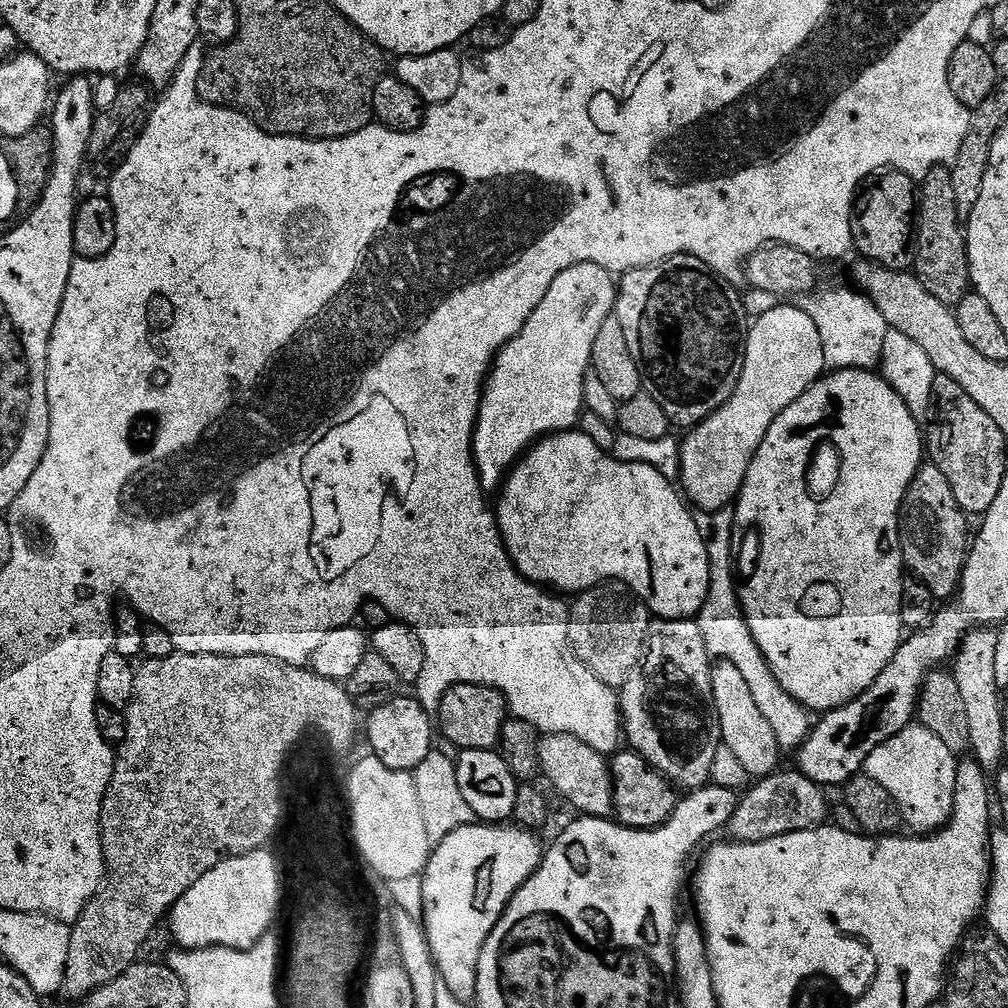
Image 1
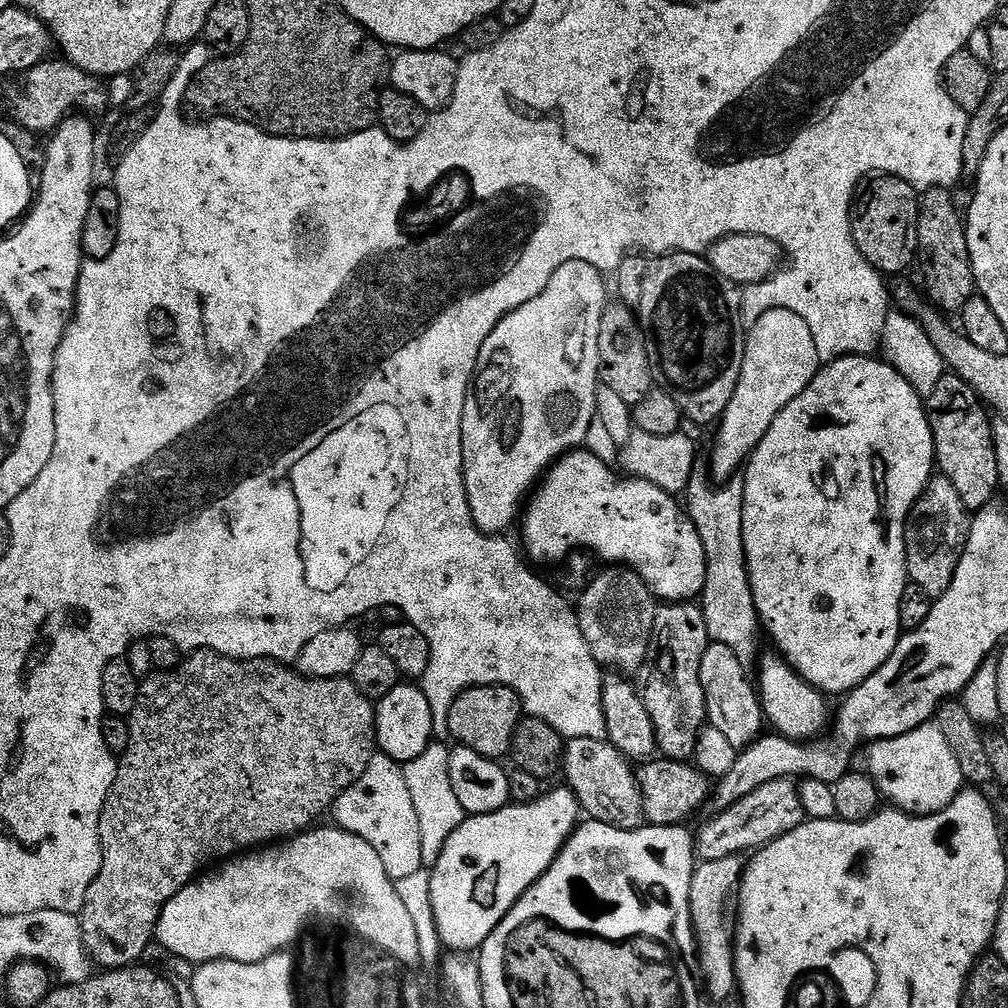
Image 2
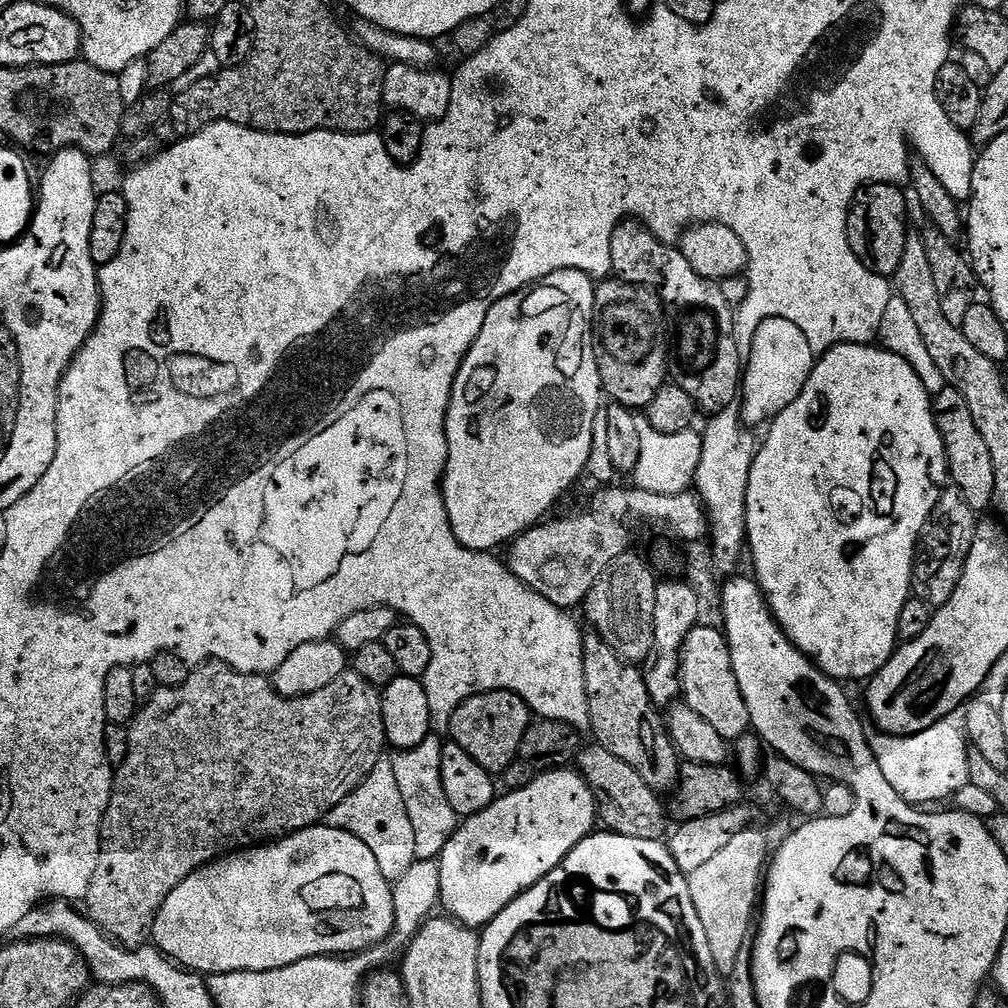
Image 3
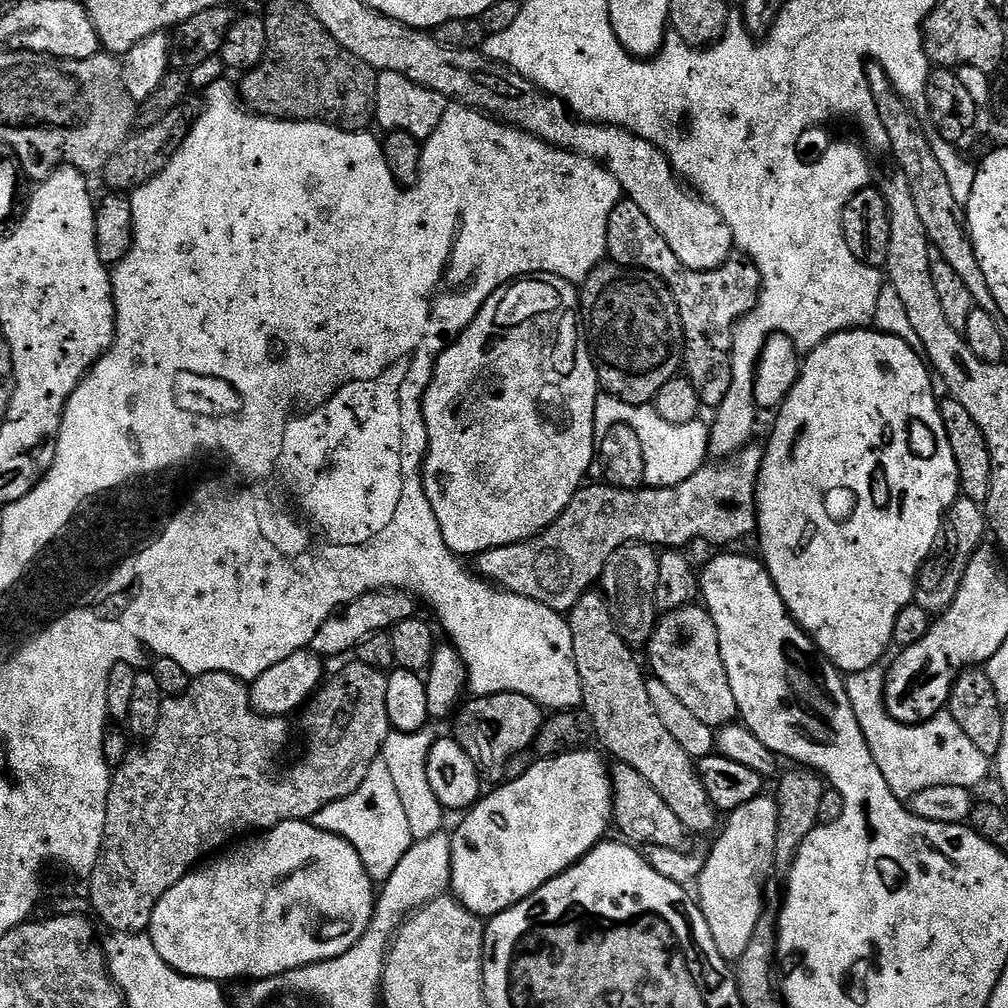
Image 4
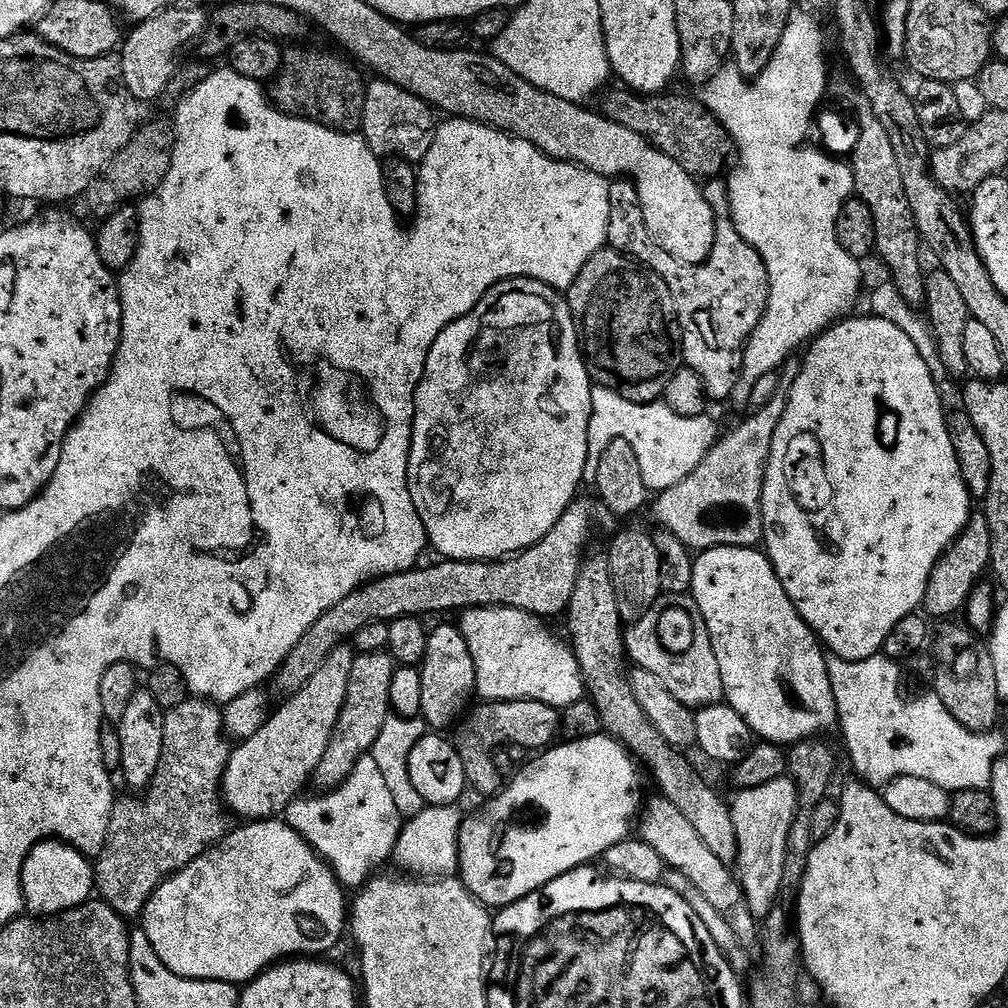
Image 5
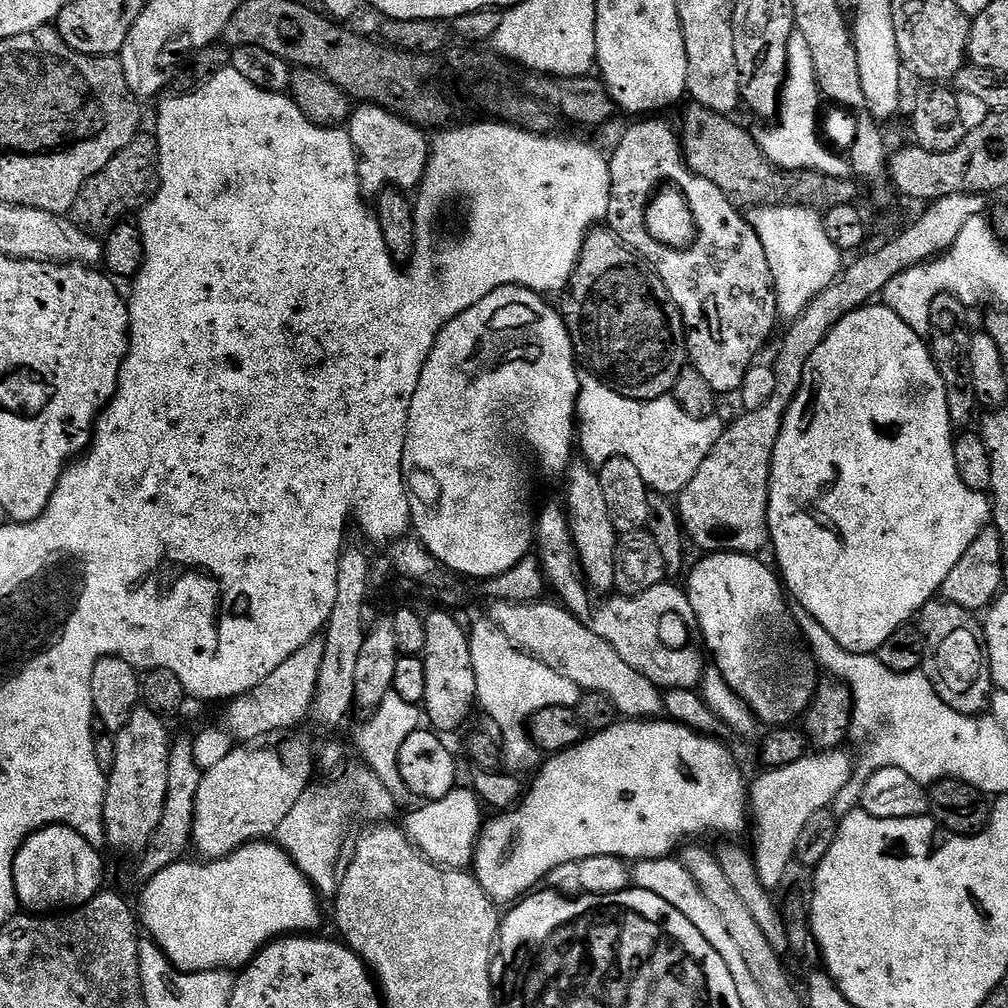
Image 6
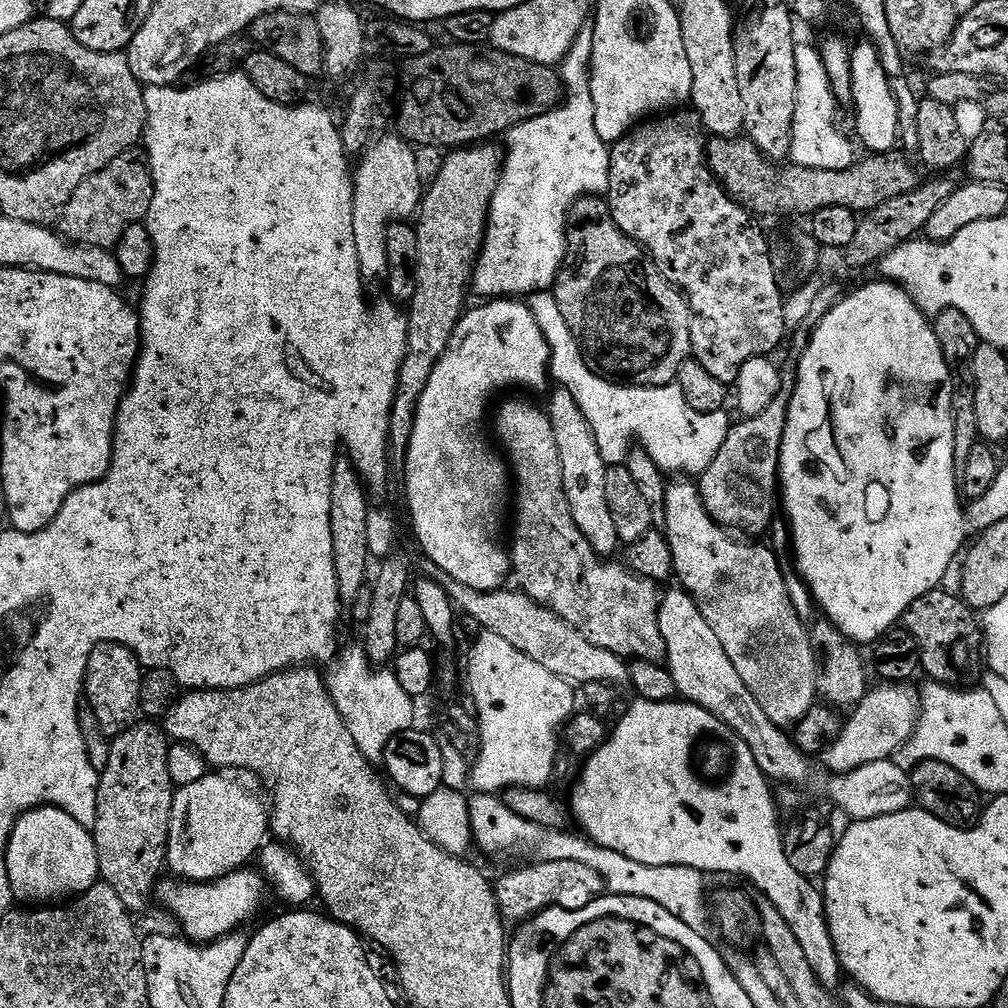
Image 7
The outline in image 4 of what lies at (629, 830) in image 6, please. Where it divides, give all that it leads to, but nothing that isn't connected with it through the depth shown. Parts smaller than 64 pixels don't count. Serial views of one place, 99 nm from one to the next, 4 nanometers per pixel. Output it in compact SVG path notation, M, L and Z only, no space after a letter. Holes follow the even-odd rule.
M592 751L562 754L549 760L537 759L522 778L493 787L492 793L489 796L487 793L465 815L469 816L457 826L456 834L451 837L451 891L465 910L481 918L505 912L577 864L591 848L607 837L604 835L608 832L608 824L610 828L613 823L610 768L600 761L599 751Z

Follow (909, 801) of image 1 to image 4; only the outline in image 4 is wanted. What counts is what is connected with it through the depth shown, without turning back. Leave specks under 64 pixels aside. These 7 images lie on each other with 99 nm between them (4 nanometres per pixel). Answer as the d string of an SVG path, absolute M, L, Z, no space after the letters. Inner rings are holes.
M877 666L870 670L862 670L861 672L853 672L847 677L846 687L848 690L848 697L850 698L850 706L854 710L854 718L858 718L858 726L862 728L862 734L866 736L866 742L870 746L872 751L872 757L874 762L878 766L878 770L882 772L882 778L886 778L886 786L890 786L890 790L896 795L900 801L911 801L914 794L918 794L922 790L926 790L932 786L962 786L963 788L975 789L976 783L979 782L980 776L989 775L990 772L990 760L989 757L982 754L982 750L978 750L978 746L974 746L974 742L970 742L970 738L966 738L966 734L962 730L962 726L958 726L958 722L954 722L954 718L951 714L941 714L935 716L934 719L928 720L924 724L899 724L894 718L890 718L890 714L886 710L884 705L884 678L886 672L883 667Z

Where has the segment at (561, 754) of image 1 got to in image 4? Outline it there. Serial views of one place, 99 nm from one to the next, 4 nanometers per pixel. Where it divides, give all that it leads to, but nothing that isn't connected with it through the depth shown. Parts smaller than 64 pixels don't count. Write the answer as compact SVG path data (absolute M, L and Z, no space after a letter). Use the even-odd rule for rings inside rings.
M616 762L611 765L610 779L612 782L612 819L615 827L620 827L620 832L624 835L621 837L625 841L636 846L653 848L680 848L683 845L686 830L682 826L682 822L678 822L674 810L670 810L670 806L666 806L666 802L662 802L660 795L654 791L654 786L650 786L650 782L646 782L646 778L642 778L642 774L638 774L638 770L630 770L630 766Z

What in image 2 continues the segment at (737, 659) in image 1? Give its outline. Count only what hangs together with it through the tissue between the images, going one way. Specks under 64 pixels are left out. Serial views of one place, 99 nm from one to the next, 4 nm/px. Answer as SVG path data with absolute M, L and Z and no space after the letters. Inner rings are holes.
M697 466L686 489L687 519L697 528L698 536L705 550L706 578L698 603L706 618L709 641L730 646L734 654L746 666L757 663L756 647L762 640L762 625L756 615L752 587L748 581L748 558L744 555L742 538L742 506L744 505L744 481L733 478L723 485L721 492L715 492L707 467Z

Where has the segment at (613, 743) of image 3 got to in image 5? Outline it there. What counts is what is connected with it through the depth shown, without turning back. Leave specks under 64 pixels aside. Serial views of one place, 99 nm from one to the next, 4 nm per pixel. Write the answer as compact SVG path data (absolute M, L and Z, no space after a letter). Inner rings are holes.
M585 555L578 570L578 582L574 582L574 594L568 603L566 619L570 646L576 653L576 661L584 676L587 695L598 706L598 714L604 723L603 731L623 744L633 757L656 779L659 795L669 800L694 826L703 844L723 864L735 865L738 854L738 836L734 834L732 809L698 773L692 769L685 753L673 748L654 730L654 726L634 698L629 673L624 672L626 649L624 647L625 625L618 614L618 594L614 594L614 578L610 574L607 555Z

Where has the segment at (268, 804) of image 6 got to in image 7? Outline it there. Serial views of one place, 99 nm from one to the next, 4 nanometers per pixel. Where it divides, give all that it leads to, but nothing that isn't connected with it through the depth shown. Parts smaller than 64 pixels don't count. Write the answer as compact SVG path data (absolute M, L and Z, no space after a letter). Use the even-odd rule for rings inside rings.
M207 774L200 778L196 782L192 782L190 785L182 785L175 789L172 798L172 817L170 818L170 830L168 831L168 854L166 857L166 868L173 877L179 878L184 882L191 882L193 884L209 884L215 880L221 880L223 876L229 876L232 872L239 872L245 866L253 863L254 857L259 853L260 849L264 847L266 841L270 836L270 812L260 800L255 800L250 793L244 788L239 788L236 784L231 784L228 780L223 780L223 775L220 774Z

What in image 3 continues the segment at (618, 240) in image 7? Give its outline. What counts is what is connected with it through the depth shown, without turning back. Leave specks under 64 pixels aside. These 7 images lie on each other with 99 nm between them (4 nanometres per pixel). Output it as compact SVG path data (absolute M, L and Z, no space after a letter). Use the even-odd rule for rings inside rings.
M615 278L605 279L597 287L596 303L602 306L594 324L601 389L607 395L609 392L615 403L633 410L647 409L648 404L654 402L654 394L658 394L670 376L669 317L652 313L659 313L662 308L653 289L621 283ZM608 296L621 296L624 300L608 300Z

